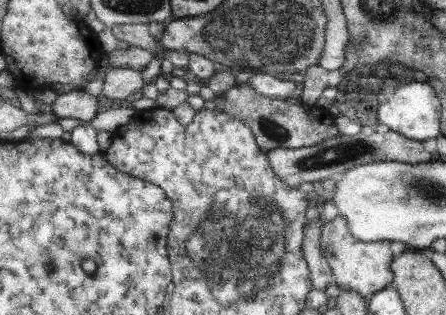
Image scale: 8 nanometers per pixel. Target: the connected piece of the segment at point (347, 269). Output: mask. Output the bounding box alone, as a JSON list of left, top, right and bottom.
[320,216,392,297]

